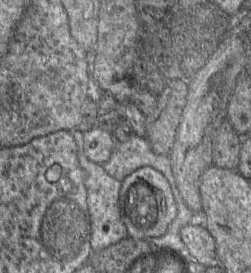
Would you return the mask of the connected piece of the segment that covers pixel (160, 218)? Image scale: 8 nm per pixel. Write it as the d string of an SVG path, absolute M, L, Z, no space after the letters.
M149 166L138 168L121 181L119 208L128 236L135 239L162 236L177 214L177 206L167 179Z

